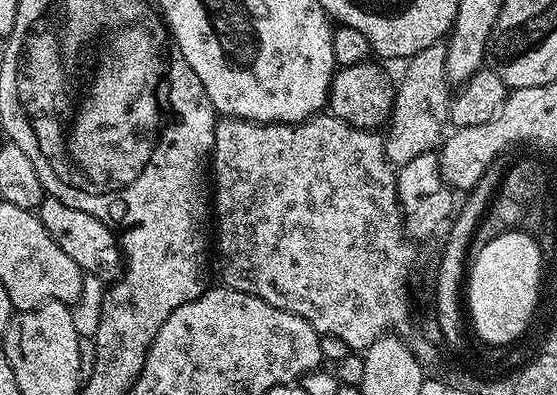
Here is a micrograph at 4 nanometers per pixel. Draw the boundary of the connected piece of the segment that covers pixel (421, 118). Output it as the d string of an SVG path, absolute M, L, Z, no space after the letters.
M442 41L434 42L429 48L417 52L412 58L406 59L403 75L397 78L395 88L395 103L391 109L389 125L385 130L383 147L387 153L387 159L391 165L398 168L409 164L417 156L425 156L432 153L442 143L445 137L445 129L449 122L449 83L447 80L447 69L445 68L446 45Z

